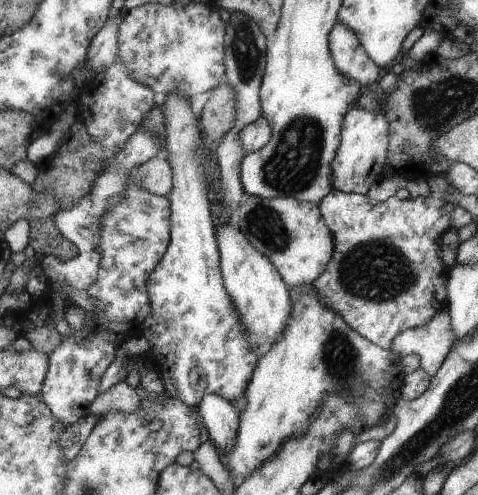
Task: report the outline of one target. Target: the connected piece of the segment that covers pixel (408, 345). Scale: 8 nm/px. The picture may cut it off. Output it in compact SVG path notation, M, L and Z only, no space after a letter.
M445 310L437 314L429 324L396 336L391 349L401 357L417 353L421 366L433 377L452 351L456 338L450 312Z

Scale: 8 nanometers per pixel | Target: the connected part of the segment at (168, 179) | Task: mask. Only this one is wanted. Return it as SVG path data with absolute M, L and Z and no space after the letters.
M158 154L139 165L134 180L144 189L157 196L169 197L174 187L174 170L165 155Z

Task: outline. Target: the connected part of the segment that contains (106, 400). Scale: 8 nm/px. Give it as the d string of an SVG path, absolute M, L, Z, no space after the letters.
M121 381L95 398L95 402L89 406L89 411L94 414L121 411L131 415L132 413L138 413L142 409L143 401L139 396L139 392L133 386Z

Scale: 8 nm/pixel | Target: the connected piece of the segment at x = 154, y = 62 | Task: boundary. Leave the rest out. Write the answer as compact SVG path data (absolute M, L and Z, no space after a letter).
M193 2L186 5L170 5L145 3L134 7L123 15L120 24L120 56L131 72L132 77L141 84L147 85L156 92L156 104L163 102L163 94L181 93L187 98L197 94L205 94L215 89L221 82L221 76L226 74L226 32L227 26L219 14L219 8L213 3Z

